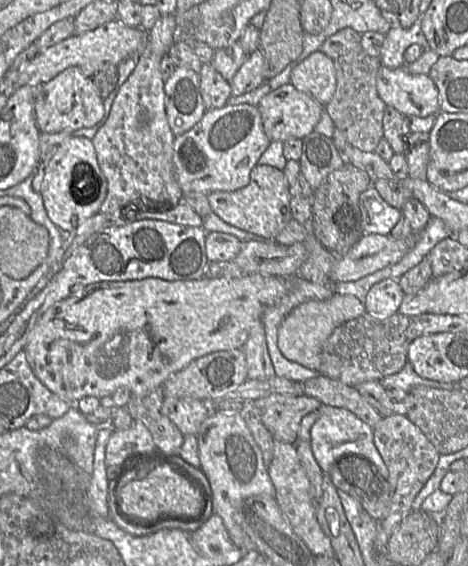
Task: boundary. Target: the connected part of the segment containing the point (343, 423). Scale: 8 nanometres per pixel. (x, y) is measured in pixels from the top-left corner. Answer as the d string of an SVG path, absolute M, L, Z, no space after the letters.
M322 404L318 409L318 414L319 417L310 430L310 447L323 475L328 473L330 466L341 456L346 454L361 454L377 467L385 479L388 478L388 468L373 442L373 427L343 408Z

